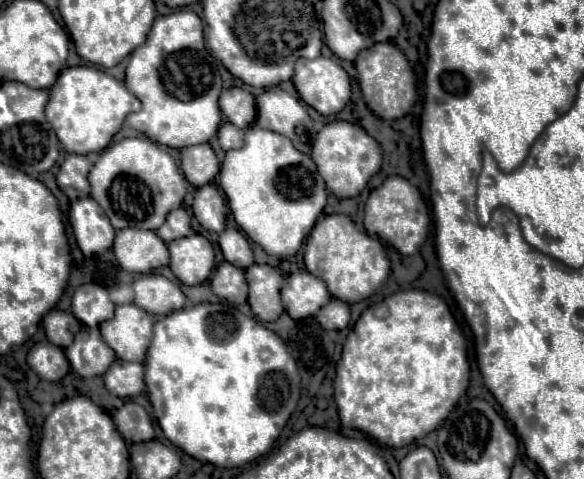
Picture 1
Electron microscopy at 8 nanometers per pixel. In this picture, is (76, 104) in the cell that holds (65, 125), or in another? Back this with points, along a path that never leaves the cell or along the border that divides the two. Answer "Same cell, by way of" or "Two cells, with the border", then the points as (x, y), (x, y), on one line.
Same cell, by way of (66, 114)

